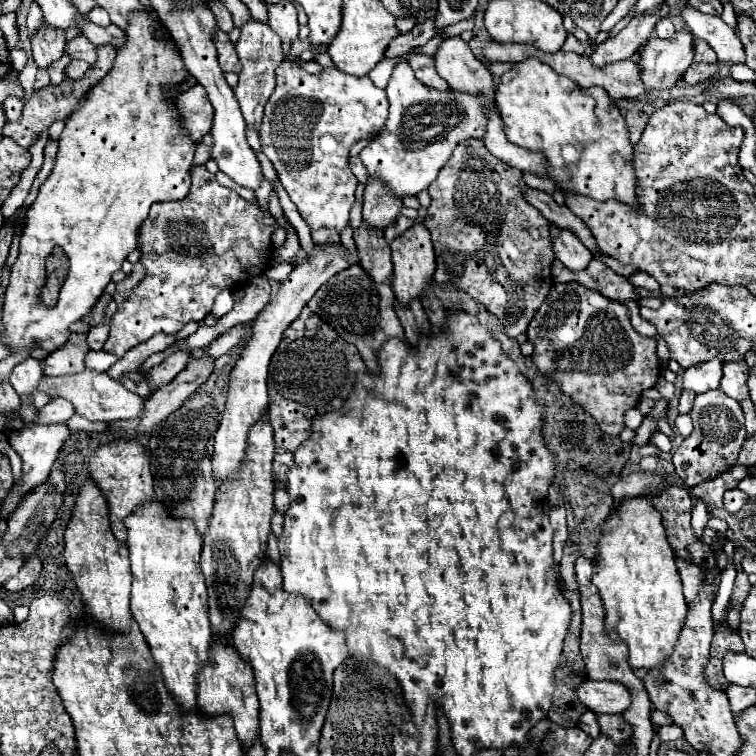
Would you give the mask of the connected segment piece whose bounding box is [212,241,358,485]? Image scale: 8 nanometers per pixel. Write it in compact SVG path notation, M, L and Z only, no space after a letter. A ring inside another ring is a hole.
M324 243L324 245L314 245L314 249L294 267L294 271L286 277L282 283L278 295L264 307L264 311L254 319L252 325L252 337L244 345L240 359L236 361L232 373L230 373L230 387L228 387L228 401L226 409L222 413L220 427L216 431L216 443L214 443L214 475L218 485L226 481L230 473L234 473L244 457L246 451L246 435L248 429L260 419L262 411L268 405L268 393L266 393L266 375L268 375L268 365L272 359L272 353L276 351L282 333L286 327L300 315L302 307L312 299L312 295L324 285L332 275L348 269L350 265L358 263L358 253L348 253L342 243Z

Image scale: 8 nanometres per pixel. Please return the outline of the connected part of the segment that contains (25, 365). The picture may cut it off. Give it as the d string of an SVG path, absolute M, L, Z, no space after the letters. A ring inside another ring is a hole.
M32 357L18 363L10 373L10 383L18 395L34 393L34 385L38 385L40 379L42 379L42 361Z

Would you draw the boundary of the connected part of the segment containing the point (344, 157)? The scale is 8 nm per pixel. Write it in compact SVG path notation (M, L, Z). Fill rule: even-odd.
M282 61L276 69L276 89L264 107L260 145L264 155L272 161L280 183L288 191L290 199L296 203L300 215L310 225L310 229L330 227L340 233L348 225L348 213L354 203L354 191L358 185L358 179L348 167L348 151L362 137L370 133L380 133L386 121L386 113L386 91L378 89L368 75L354 77L348 73L340 73L336 67L324 69L324 75L312 75L290 61Z

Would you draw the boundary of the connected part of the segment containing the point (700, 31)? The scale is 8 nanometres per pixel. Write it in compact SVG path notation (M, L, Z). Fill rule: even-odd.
M684 5L680 13L682 13L682 19L686 21L688 31L692 31L694 37L708 41L708 45L716 51L720 63L730 65L730 63L746 61L742 43L738 41L734 29L728 27L720 17L710 17L688 5Z

